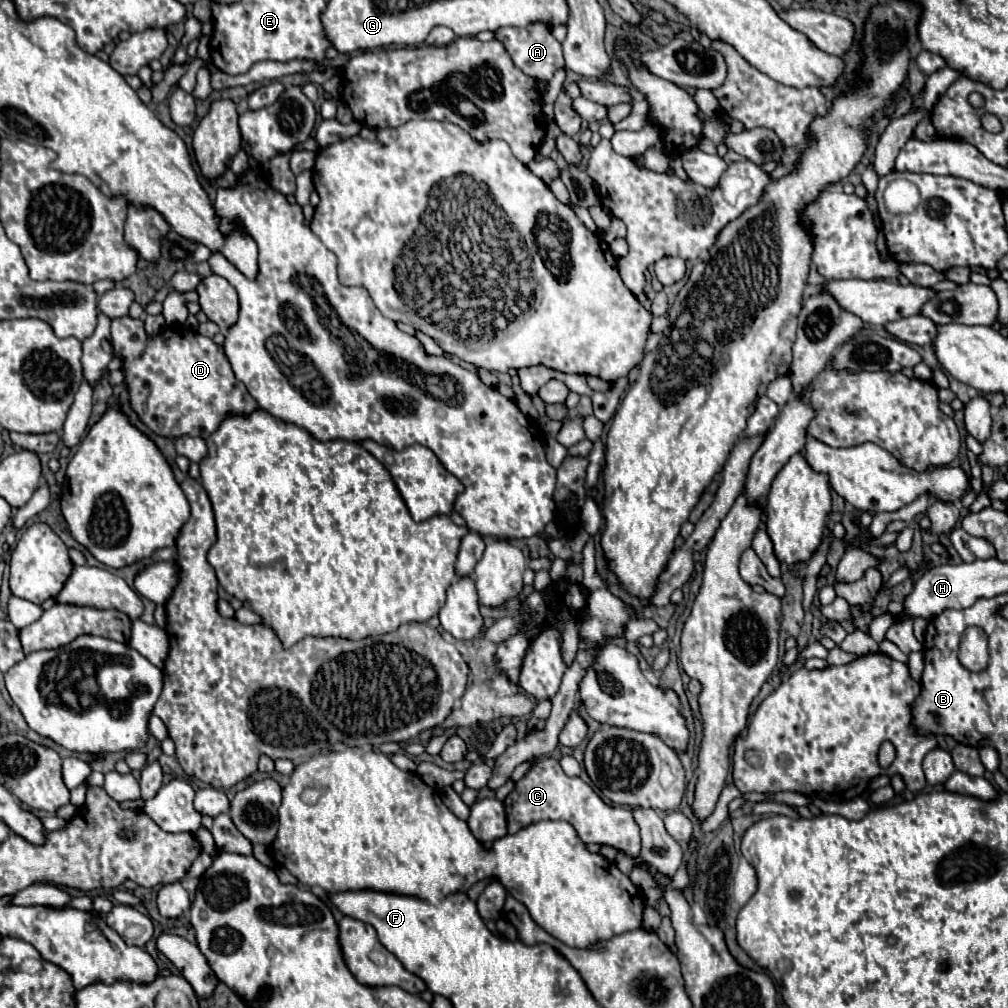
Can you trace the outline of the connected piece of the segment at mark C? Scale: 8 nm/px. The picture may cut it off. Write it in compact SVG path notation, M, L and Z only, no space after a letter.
M542 757L536 759L528 773L516 783L512 793L506 797L506 819L508 819L508 833L516 833L518 829L542 821L542 819L562 819L574 825L578 831L578 837L584 843L598 843L598 845L610 845L614 849L620 849L628 855L638 855L640 851L640 833L638 825L634 823L632 811L626 807L610 807L606 805L596 791L584 783L580 777L568 777L558 759L554 757Z

